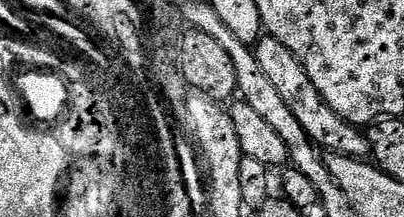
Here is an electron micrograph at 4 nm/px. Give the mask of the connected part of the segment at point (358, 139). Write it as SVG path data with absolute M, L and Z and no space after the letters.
M264 36L256 43L254 49L263 74L274 83L274 88L282 95L286 108L294 112L298 124L306 128L306 136L310 136L310 140L317 148L334 154L348 154L352 158L361 160L369 157L367 133L363 129L351 126L346 120L342 120L342 116L338 116L338 112L334 112L334 108L330 108L330 104L326 104L322 96L318 96L318 88L314 88L302 64L296 59L294 52L290 52L290 48L282 44L282 40Z

